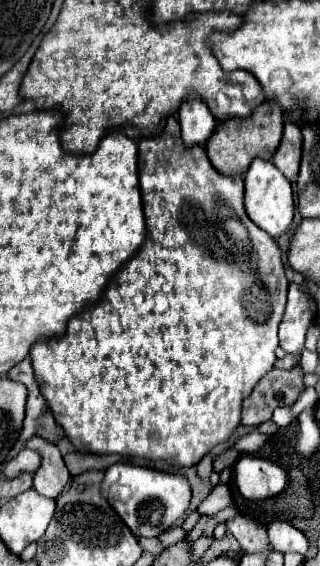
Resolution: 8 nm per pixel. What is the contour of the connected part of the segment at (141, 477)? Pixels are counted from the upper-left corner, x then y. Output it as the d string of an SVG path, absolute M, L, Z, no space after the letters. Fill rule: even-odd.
M131 464L109 466L105 472L105 480L101 484L101 494L121 516L121 520L129 526L135 538L159 536L165 530L173 528L177 520L185 514L191 500L189 482L183 476L157 472L153 468L131 466Z

